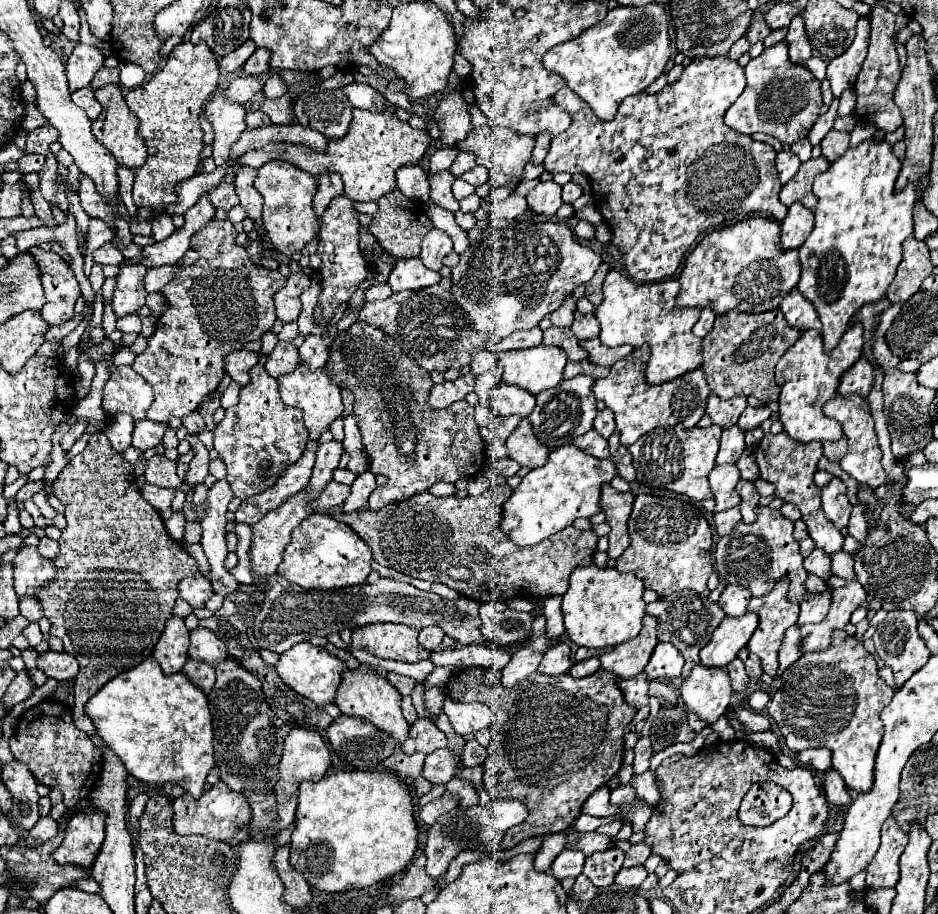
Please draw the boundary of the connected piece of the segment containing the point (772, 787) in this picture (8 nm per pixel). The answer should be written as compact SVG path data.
M753 784L743 796L739 820L749 826L769 826L791 810L791 794L777 784Z

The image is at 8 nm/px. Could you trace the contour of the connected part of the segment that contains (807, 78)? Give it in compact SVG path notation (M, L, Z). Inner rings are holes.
M777 42L765 48L763 54L751 58L745 66L747 86L743 94L727 108L725 124L741 134L765 132L783 144L795 144L809 134L821 108L821 82L799 64L793 64L787 54L787 42Z

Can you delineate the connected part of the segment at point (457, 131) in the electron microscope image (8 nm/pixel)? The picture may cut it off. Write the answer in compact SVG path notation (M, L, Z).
M449 92L439 102L437 110L433 112L437 126L441 128L441 146L443 148L457 148L461 140L473 130L471 116L467 112L467 102L459 92Z

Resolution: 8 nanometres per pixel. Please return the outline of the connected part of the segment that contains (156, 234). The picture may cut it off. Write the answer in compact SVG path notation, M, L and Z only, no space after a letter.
M159 214L153 218L153 240L159 242L159 240L165 240L167 236L171 236L175 232L175 224L171 220L169 214Z

